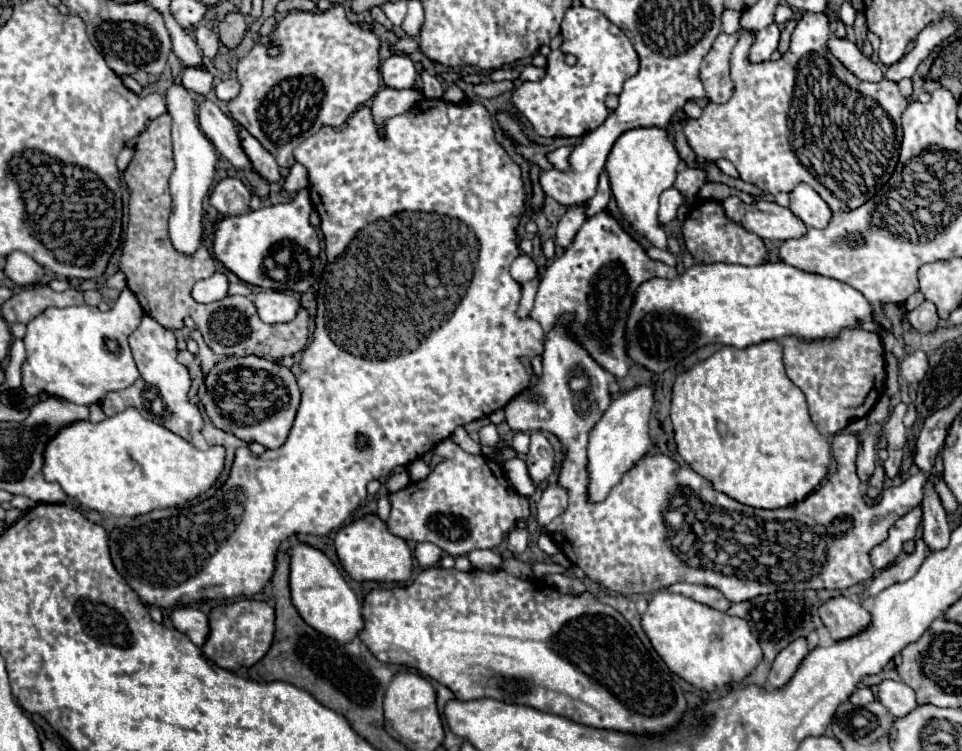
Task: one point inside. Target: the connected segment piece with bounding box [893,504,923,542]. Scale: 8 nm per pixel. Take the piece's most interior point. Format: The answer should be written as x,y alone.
907,525

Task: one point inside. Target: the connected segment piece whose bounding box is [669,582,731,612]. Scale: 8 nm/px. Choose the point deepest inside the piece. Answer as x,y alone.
712,597

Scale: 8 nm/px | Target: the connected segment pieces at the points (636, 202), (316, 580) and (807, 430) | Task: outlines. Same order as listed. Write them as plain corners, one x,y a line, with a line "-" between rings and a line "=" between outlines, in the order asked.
635,128
621,134
607,158
605,170
609,174
611,192
617,200
617,206
627,220
627,224
641,234
645,240
649,240
657,248
667,248
665,230
661,228
661,222
657,220
659,210
659,196
663,190
671,188
675,184
675,176
679,170
681,158
663,128
=
297,544
289,550
291,554
291,598
295,600
295,608
299,616
323,636
333,638
339,644
353,642
357,634
363,630
361,604
349,584
343,580
341,572
333,566
333,562
317,548
307,544
=
767,340
743,350
731,348
731,346
723,346
721,350
717,350
715,354
711,354
707,360
697,362
693,368
689,368
687,372
683,372
681,376
677,376
675,384
673,384
673,400
671,400
671,420
673,420
673,428
675,428
675,442
677,442
677,452
679,456
703,478
711,480
713,488
727,494
729,498
751,506
751,508
785,508
791,506
795,502
805,500
817,486
819,482
825,478
827,474
827,466
831,460
831,450
829,450
829,442
817,432
815,424
811,422
809,410
807,410
807,400
805,394
787,378
785,368
783,368
783,346
777,340

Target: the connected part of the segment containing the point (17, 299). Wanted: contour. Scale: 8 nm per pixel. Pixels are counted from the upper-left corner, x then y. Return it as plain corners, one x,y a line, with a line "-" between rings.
37,284
31,290
23,290
11,296
3,304
1,314
7,322
31,322
49,306
65,308
65,306
79,306
79,304
83,304
83,292
79,290
53,292
47,284

